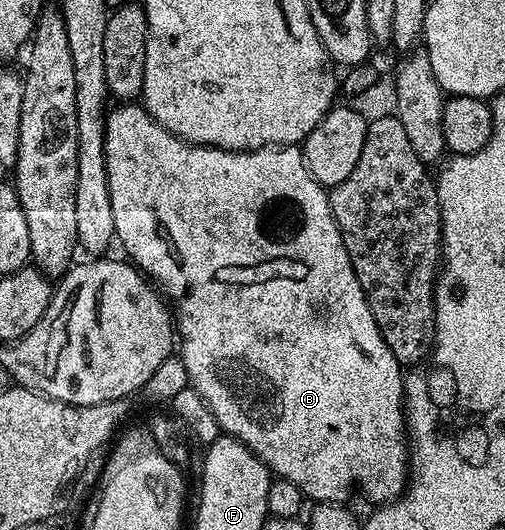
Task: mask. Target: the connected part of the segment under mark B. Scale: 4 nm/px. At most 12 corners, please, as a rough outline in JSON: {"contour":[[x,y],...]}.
{"contour":[[114,106],[188,385],[313,503],[406,489],[405,371],[299,145]]}

